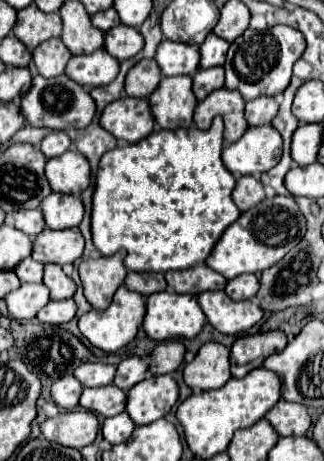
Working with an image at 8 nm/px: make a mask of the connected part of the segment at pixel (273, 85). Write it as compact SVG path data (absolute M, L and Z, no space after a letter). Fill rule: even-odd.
M276 25L266 31L246 29L234 43L230 43L226 55L226 89L238 89L244 101L252 101L260 95L278 95L282 93L292 79L292 67L302 57L306 49L306 41L302 33L294 27Z

